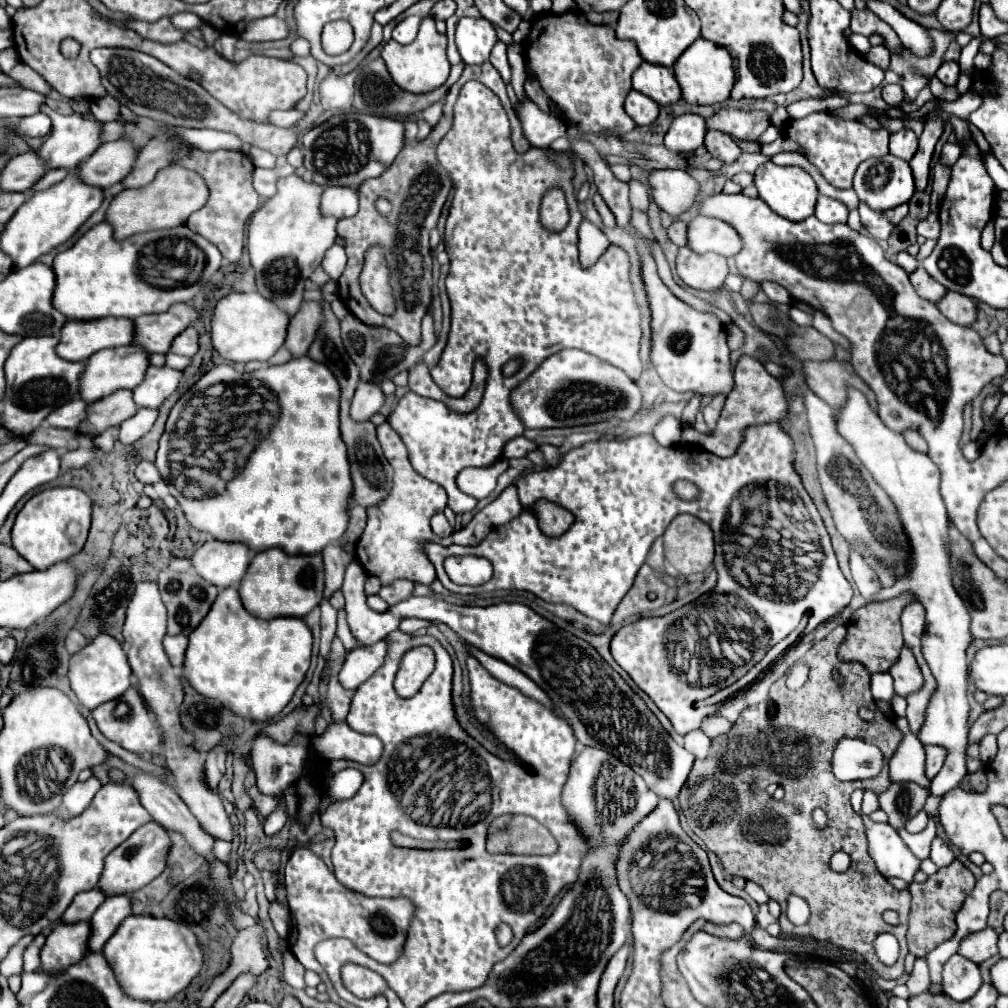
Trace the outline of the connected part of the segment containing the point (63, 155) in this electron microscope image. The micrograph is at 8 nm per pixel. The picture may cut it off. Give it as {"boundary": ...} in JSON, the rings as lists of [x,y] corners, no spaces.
{"boundary":[[[42,108],[44,114],[52,118],[52,134],[38,150],[48,168],[68,168],[74,170],[82,160],[92,156],[102,144],[102,126],[82,114],[62,116]]]}

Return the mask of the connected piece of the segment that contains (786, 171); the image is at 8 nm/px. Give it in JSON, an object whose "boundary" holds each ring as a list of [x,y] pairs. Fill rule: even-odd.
{"boundary":[[[766,162],[756,170],[754,184],[760,192],[760,198],[780,216],[786,216],[788,220],[800,222],[800,220],[806,220],[808,216],[814,214],[818,188],[816,188],[816,182],[812,180],[812,176],[806,170],[802,170],[800,166],[778,166],[774,162]]]}

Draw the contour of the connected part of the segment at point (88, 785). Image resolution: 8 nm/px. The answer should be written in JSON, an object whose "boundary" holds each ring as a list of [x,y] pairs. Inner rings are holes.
{"boundary":[[[88,778],[86,782],[78,782],[76,786],[72,786],[66,794],[64,800],[60,804],[60,810],[54,812],[54,816],[58,816],[60,820],[68,820],[72,816],[78,816],[84,812],[84,808],[88,808],[88,804],[92,802],[94,794],[100,788],[100,780],[98,778]]]}

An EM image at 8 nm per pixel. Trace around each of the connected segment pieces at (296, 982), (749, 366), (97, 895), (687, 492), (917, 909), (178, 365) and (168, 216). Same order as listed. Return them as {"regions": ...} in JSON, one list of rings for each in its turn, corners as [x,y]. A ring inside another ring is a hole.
{"regions":[[[[290,952],[284,954],[284,980],[294,988],[300,988],[300,990],[306,988],[306,984],[304,984],[304,968],[298,964],[298,960]]],[[[744,356],[740,358],[736,370],[734,370],[734,380],[736,380],[736,388],[732,388],[732,392],[726,396],[722,414],[718,418],[718,424],[714,428],[714,432],[710,434],[700,434],[694,428],[684,428],[684,434],[690,434],[692,442],[706,448],[708,452],[714,452],[716,456],[732,456],[742,440],[742,432],[744,428],[752,426],[752,424],[766,424],[766,422],[780,422],[786,414],[786,398],[784,398],[784,390],[778,378],[770,376],[766,372],[766,368],[750,358]]],[[[92,888],[88,892],[80,892],[74,896],[72,904],[66,908],[62,920],[72,924],[76,920],[90,920],[96,908],[106,900],[106,894],[100,888]]],[[[684,480],[676,482],[674,490],[676,490],[676,492],[680,492],[680,496],[682,496],[682,498],[688,498],[688,500],[690,500],[690,498],[694,498],[694,496],[698,496],[698,492],[696,492],[698,488],[696,488],[694,484],[690,484],[690,482],[684,482]]],[[[954,860],[950,866],[940,868],[936,874],[928,876],[926,882],[910,884],[912,892],[912,908],[910,908],[910,922],[906,932],[906,942],[910,954],[916,958],[924,958],[928,952],[932,952],[936,946],[940,946],[944,940],[952,938],[952,932],[956,932],[956,912],[962,908],[966,896],[972,892],[976,884],[974,874],[964,868],[962,862]]],[[[168,352],[166,366],[170,366],[170,368],[176,368],[176,370],[184,370],[186,366],[190,366],[190,362],[192,362],[192,358],[188,358],[188,356],[178,356],[178,354],[172,354],[172,352]]],[[[168,166],[158,172],[148,186],[136,190],[126,188],[124,192],[120,192],[106,212],[106,222],[114,226],[116,240],[124,240],[146,230],[176,228],[184,224],[192,212],[202,208],[208,202],[208,196],[210,190],[198,172],[188,170],[184,166]]]]}

